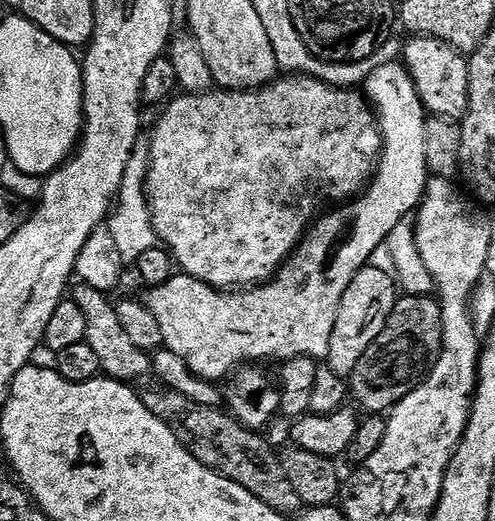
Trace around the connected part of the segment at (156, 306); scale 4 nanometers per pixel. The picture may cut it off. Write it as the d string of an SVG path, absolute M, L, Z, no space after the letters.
M400 63L378 67L368 77L366 96L376 120L380 122L380 133L384 136L384 151L380 154L376 176L351 203L325 212L305 233L303 241L277 269L272 280L243 291L225 291L187 275L173 275L166 283L153 285L147 290L146 304L154 319L158 319L158 327L162 327L163 348L174 351L174 355L178 355L178 359L182 359L194 375L220 383L245 363L283 363L295 357L327 358L330 335L334 335L338 307L342 303L342 295L346 295L346 287L350 287L350 283L354 283L354 275L369 264L371 255L379 245L387 242L390 231L394 231L402 219L419 209L430 180L426 163L428 117L412 77Z

